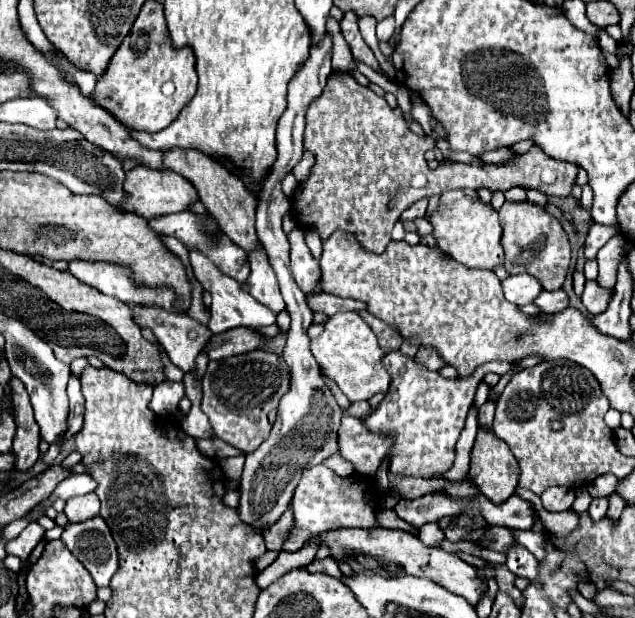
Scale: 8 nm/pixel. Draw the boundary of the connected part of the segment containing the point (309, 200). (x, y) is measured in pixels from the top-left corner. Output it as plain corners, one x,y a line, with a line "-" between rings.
334,71
328,77
328,83
318,99
314,99
306,111
306,133
304,133
304,147
316,157
316,165
312,169
312,175
300,183
300,187
294,193
294,205
296,205
296,221
302,227
316,225
320,231
320,237
326,239
336,229
350,231
360,239
360,243
374,253
382,253
386,245
390,243
390,233
394,223
400,219
400,213
410,207
414,201
418,201
418,191
424,191
424,197
442,195
444,191
452,189
480,189
488,187
490,191
506,191
512,185
518,187
532,187
546,195
570,195
570,187
576,179
576,165
560,159
550,159
538,145
532,147
528,153
518,155
506,165
466,165
466,163
452,163
438,169
428,169
424,153
434,147
432,137
418,137
412,133
408,121
404,119
400,107
392,109
384,97
374,95
368,87
362,87
350,77
348,73

